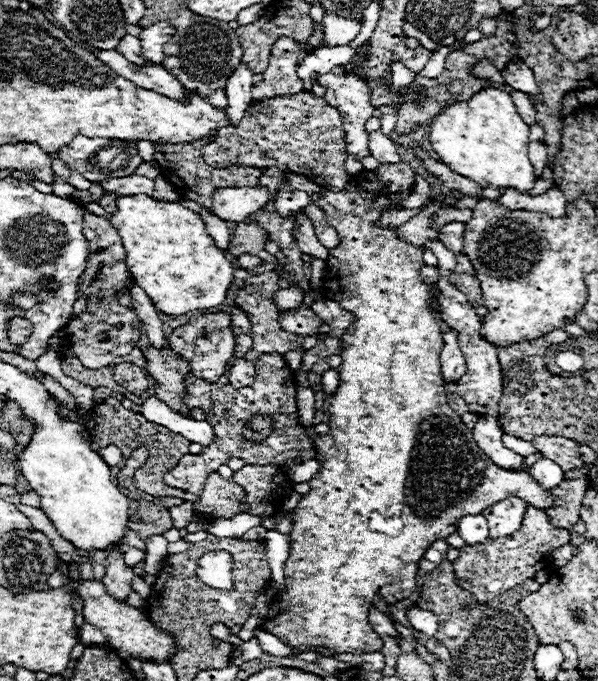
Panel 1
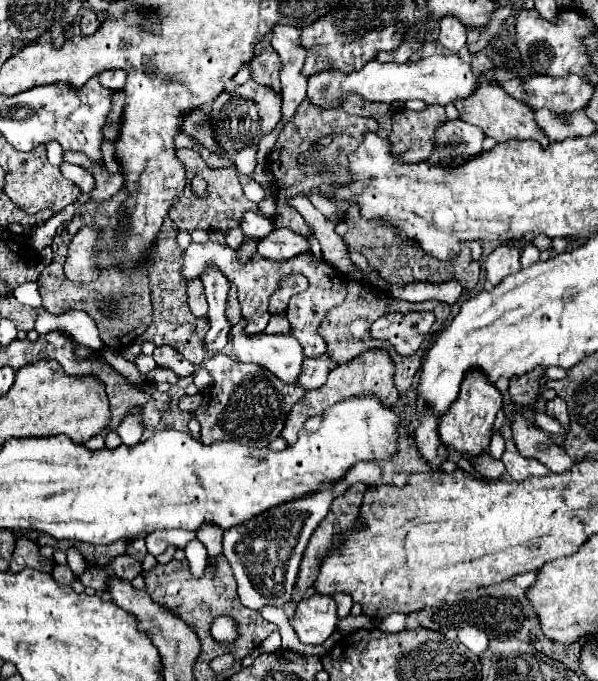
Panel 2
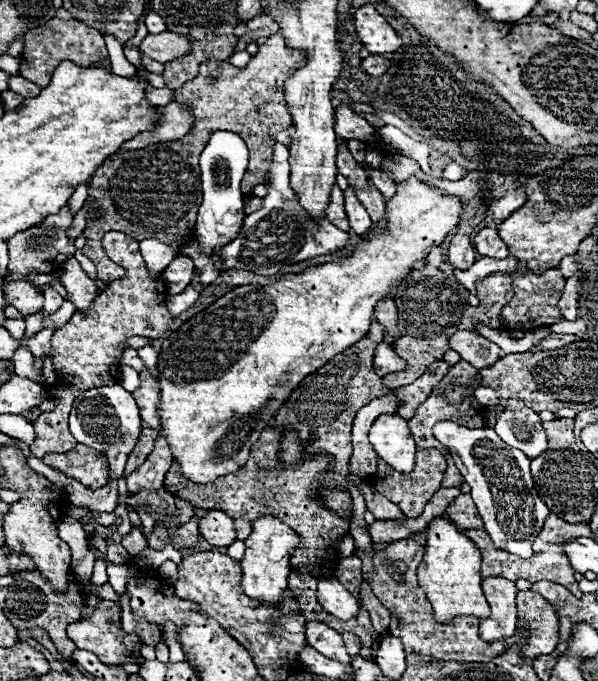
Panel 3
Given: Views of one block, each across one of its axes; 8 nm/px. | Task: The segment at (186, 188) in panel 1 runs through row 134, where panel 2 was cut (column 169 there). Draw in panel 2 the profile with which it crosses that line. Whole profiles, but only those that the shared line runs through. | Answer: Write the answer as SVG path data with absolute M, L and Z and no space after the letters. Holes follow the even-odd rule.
M182 148L176 152L178 160L184 164L186 168L186 186L182 190L182 194L178 196L176 204L170 208L168 216L174 220L176 228L182 230L182 232L192 232L192 230L206 230L206 232L226 232L226 230L232 230L232 228L238 228L242 218L244 218L244 212L252 210L256 214L260 214L258 210L258 204L256 202L250 202L244 192L242 192L242 186L238 182L238 176L236 176L236 168L230 166L230 168L208 168L208 164L202 160L202 156L190 148ZM194 176L204 176L204 180L208 182L208 190L210 190L210 196L200 200L192 194L190 190L190 180Z

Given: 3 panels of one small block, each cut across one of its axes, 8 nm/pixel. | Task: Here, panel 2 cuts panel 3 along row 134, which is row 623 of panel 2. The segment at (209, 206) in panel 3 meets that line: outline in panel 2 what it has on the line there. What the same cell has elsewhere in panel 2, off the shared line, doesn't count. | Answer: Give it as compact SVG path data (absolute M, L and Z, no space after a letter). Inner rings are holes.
M218 616L212 626L210 634L218 644L230 644L238 638L238 622L232 616Z

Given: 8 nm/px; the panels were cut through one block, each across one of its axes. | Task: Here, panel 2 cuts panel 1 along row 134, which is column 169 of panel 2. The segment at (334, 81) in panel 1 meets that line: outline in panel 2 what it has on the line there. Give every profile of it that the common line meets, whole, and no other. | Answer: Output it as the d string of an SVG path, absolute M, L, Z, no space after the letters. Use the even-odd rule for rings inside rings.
M158 346L154 350L154 360L158 366L170 368L178 376L192 376L196 372L194 366L190 362L186 362L186 358L182 358L182 354L178 354L178 350L174 350L172 346Z

